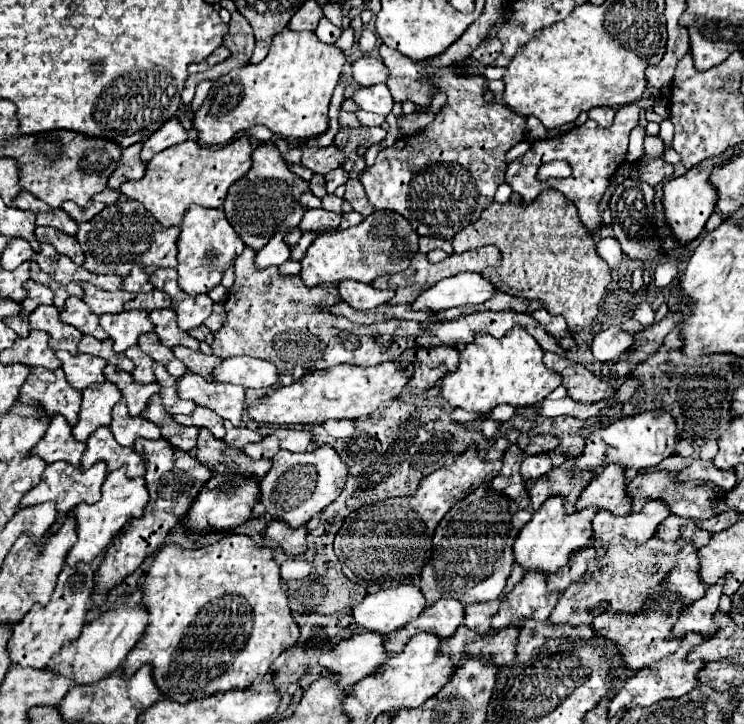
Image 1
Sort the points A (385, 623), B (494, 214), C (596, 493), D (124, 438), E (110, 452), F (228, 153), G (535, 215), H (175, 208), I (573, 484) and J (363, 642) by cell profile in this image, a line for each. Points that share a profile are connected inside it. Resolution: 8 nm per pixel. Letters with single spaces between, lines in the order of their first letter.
A
B G
C
D
E
F H
I
J

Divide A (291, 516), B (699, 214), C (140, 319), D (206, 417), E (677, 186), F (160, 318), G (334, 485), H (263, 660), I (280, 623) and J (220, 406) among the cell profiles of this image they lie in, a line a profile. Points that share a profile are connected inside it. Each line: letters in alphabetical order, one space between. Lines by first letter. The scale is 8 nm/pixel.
A G
B E
C
D
F
H I
J

